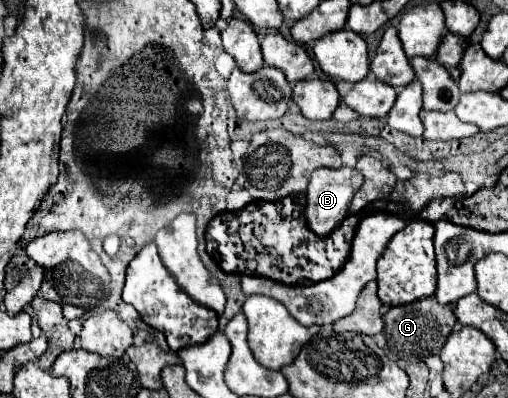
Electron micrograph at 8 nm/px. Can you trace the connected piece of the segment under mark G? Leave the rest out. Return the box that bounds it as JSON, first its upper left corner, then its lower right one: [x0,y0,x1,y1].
[383,297,457,363]

